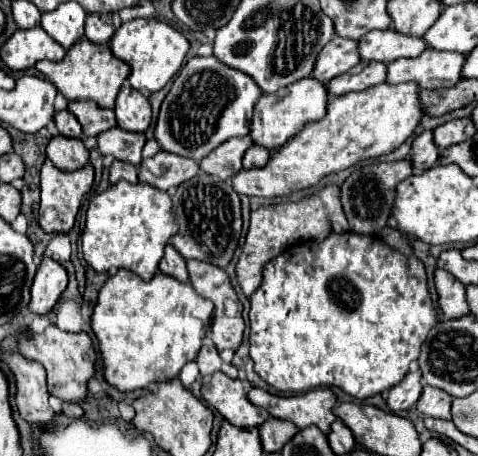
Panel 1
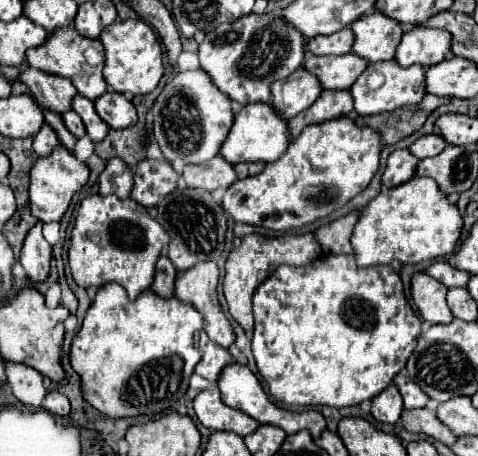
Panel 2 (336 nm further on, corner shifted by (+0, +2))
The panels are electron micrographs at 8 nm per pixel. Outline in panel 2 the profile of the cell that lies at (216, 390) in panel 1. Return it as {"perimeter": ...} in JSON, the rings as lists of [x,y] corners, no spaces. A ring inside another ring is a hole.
{"perimeter":[[[217,385],[201,391],[193,399],[193,409],[197,411],[197,419],[211,431],[233,431],[245,437],[259,427],[259,423],[243,411],[227,407],[219,397]]]}

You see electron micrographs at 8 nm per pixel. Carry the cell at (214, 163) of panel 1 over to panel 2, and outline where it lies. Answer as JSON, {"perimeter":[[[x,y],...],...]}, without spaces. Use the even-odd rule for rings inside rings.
{"perimeter":[[[219,155],[201,165],[185,165],[183,179],[191,189],[215,191],[219,187],[229,187],[237,181],[237,173],[231,163],[223,161]]]}

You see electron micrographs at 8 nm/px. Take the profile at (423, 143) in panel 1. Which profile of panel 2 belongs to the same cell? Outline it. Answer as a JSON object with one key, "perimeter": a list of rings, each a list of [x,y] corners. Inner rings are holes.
{"perimeter":[[[395,149],[387,159],[387,167],[381,177],[381,185],[397,187],[397,185],[413,179],[417,163],[419,163],[419,159],[413,157],[407,149]]]}

